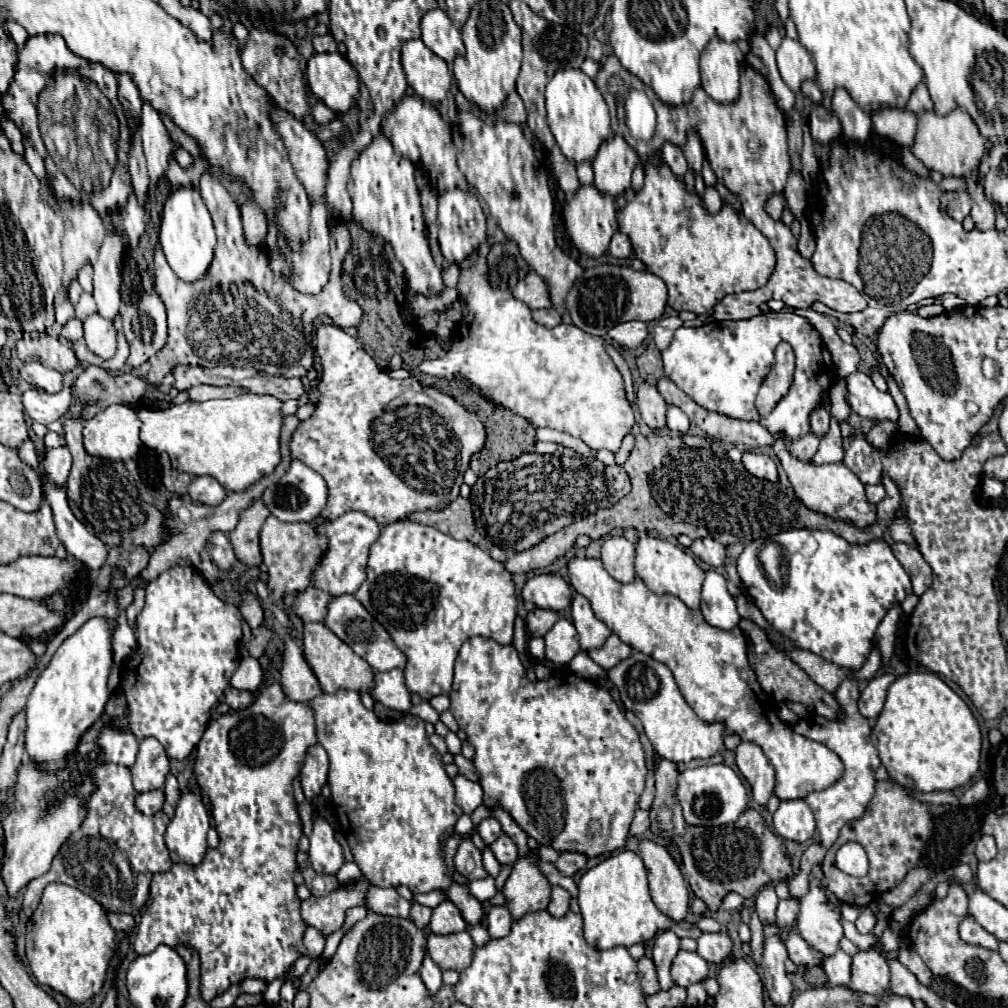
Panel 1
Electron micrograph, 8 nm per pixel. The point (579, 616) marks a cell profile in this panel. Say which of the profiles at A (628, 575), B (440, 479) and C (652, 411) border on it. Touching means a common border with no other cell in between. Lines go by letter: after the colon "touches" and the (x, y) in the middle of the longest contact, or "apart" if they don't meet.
A: apart
B: apart
C: apart

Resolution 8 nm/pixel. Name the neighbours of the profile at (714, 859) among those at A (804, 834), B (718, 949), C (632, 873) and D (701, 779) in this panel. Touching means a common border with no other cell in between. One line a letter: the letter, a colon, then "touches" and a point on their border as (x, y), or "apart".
A: touches (776, 833)
B: apart
C: apart
D: touches (718, 825)

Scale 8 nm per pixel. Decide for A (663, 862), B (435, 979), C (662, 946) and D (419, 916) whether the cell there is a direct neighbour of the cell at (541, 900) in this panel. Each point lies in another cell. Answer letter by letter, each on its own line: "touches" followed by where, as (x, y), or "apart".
A: apart
B: apart
C: apart
D: apart

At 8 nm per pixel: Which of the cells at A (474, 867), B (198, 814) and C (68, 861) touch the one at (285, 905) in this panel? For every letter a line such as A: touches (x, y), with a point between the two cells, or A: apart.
A: apart
B: touches (205, 803)
C: touches (149, 886)

